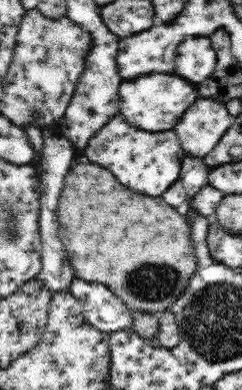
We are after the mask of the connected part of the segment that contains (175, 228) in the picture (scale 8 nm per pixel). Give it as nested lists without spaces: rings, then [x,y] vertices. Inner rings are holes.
[[[77,163],[69,171],[69,175],[65,177],[57,215],[61,223],[59,237],[67,247],[67,257],[71,261],[76,278],[105,285],[113,294],[117,294],[131,311],[158,314],[169,310],[175,300],[185,292],[196,272],[197,260],[190,238],[191,222],[173,207],[169,207],[161,197],[145,197],[127,189],[113,177],[111,171],[101,165]]]

